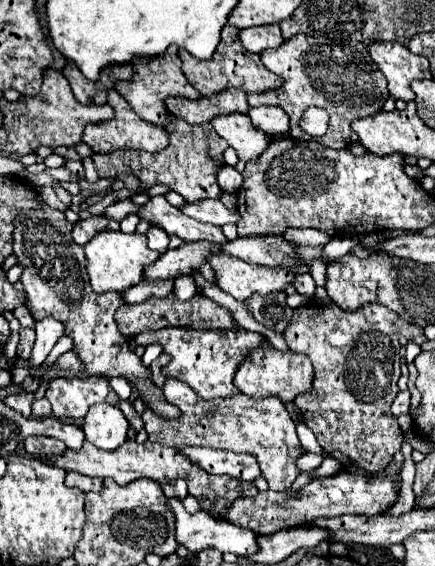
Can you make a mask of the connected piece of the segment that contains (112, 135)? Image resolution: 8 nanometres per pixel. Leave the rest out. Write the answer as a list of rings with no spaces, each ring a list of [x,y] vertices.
[[[111,88],[111,92],[107,94],[107,104],[115,110],[115,116],[107,122],[99,122],[99,124],[87,124],[85,132],[83,132],[83,142],[97,154],[97,152],[113,152],[113,150],[145,150],[145,152],[161,152],[163,148],[167,148],[167,134],[163,128],[141,120],[131,108],[129,104],[123,100],[123,96],[119,92],[115,92]]]

